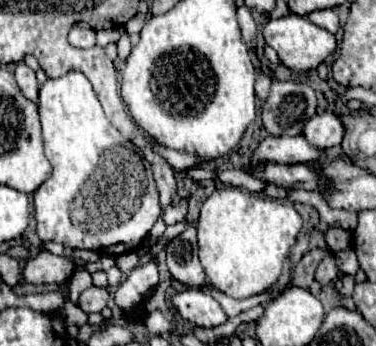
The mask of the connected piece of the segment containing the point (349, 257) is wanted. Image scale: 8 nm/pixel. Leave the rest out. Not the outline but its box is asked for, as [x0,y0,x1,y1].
[336,248,360,276]

